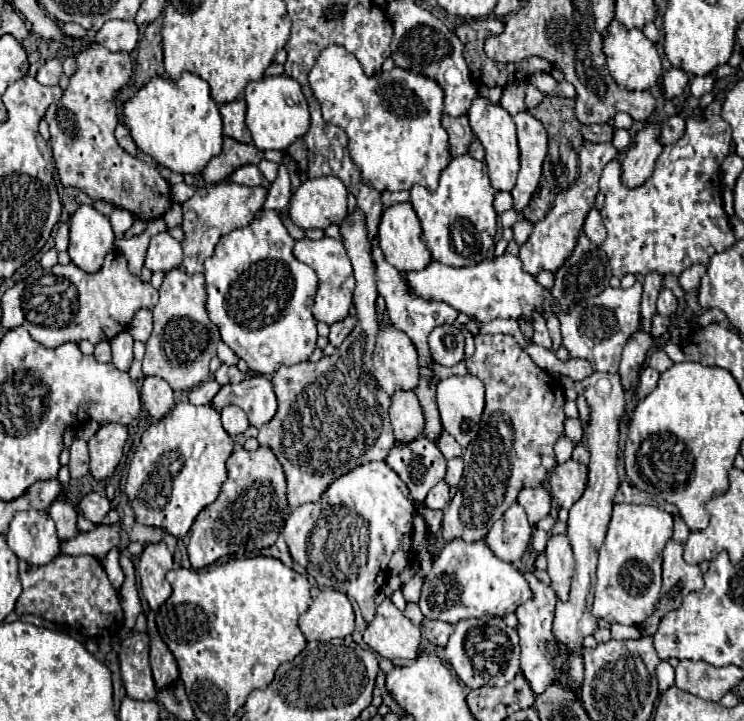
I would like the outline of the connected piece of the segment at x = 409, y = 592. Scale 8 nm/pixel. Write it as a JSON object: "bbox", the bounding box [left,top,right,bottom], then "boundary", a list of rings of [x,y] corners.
{"bbox":[400,576,422,602],"boundary":[[[414,576],[410,582],[406,582],[400,590],[406,598],[406,602],[418,602],[420,598],[420,588],[422,588],[422,578],[420,576]]]}

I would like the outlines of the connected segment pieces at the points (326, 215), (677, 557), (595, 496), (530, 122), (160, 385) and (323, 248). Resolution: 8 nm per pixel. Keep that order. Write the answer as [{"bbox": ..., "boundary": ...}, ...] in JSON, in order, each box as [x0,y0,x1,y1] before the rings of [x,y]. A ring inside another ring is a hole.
[{"bbox":[288,176,348,228],"boundary":[[[320,176],[302,182],[290,200],[288,216],[300,228],[326,228],[346,214],[348,190],[336,176]]]},{"bbox":[640,540,704,636],"boundary":[[[670,540],[664,546],[660,600],[656,604],[656,610],[640,626],[642,634],[652,636],[656,632],[660,620],[664,616],[668,616],[668,612],[680,608],[680,604],[688,592],[704,588],[700,566],[698,564],[686,564],[682,558],[682,550],[684,550],[682,542],[674,542],[674,540]]]},{"bbox":[554,372,624,648],"boundary":[[[594,372],[592,376],[576,382],[576,392],[582,394],[590,406],[590,420],[586,428],[586,440],[588,440],[588,450],[590,450],[590,464],[588,464],[588,484],[580,500],[570,508],[570,518],[568,518],[568,538],[574,550],[576,558],[576,572],[572,578],[572,590],[568,602],[556,604],[554,612],[554,636],[558,642],[576,648],[582,646],[584,636],[594,634],[598,628],[596,618],[592,616],[592,600],[594,600],[594,582],[596,582],[596,560],[598,560],[598,550],[604,542],[612,506],[614,506],[614,496],[618,490],[618,472],[616,472],[616,462],[618,462],[618,436],[620,428],[624,422],[624,388],[620,382],[620,374],[602,374]]]},{"bbox":[512,110,548,214],"boundary":[[[526,110],[514,116],[516,128],[518,128],[518,146],[520,146],[520,172],[516,186],[512,188],[512,198],[514,198],[514,210],[520,214],[522,208],[528,206],[540,174],[542,174],[542,162],[546,156],[546,140],[548,134],[544,126],[530,116]]]},{"bbox":[140,376,174,420],"boundary":[[[146,376],[142,390],[140,390],[140,400],[142,400],[144,408],[150,412],[150,416],[160,420],[174,406],[174,390],[162,378]]]},{"bbox":[294,238,354,324],"boundary":[[[320,238],[320,240],[298,240],[294,244],[294,256],[308,264],[316,274],[318,274],[318,292],[316,292],[316,300],[312,306],[312,314],[316,320],[322,320],[326,324],[334,324],[340,322],[348,316],[348,310],[352,306],[352,284],[354,284],[354,276],[352,276],[352,266],[350,266],[350,258],[344,250],[344,244],[340,240],[334,238]]]}]

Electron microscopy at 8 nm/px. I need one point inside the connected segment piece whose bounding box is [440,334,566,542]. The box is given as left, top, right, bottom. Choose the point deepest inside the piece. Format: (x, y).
(523, 417)

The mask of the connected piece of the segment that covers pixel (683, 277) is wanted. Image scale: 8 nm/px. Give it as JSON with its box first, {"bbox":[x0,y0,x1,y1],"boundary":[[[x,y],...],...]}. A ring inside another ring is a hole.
{"bbox":[680,264,706,292],"boundary":[[[696,264],[696,266],[690,266],[688,270],[684,270],[680,274],[680,284],[686,292],[696,292],[698,290],[698,284],[700,284],[700,278],[702,274],[706,272],[706,268],[702,264]]]}

